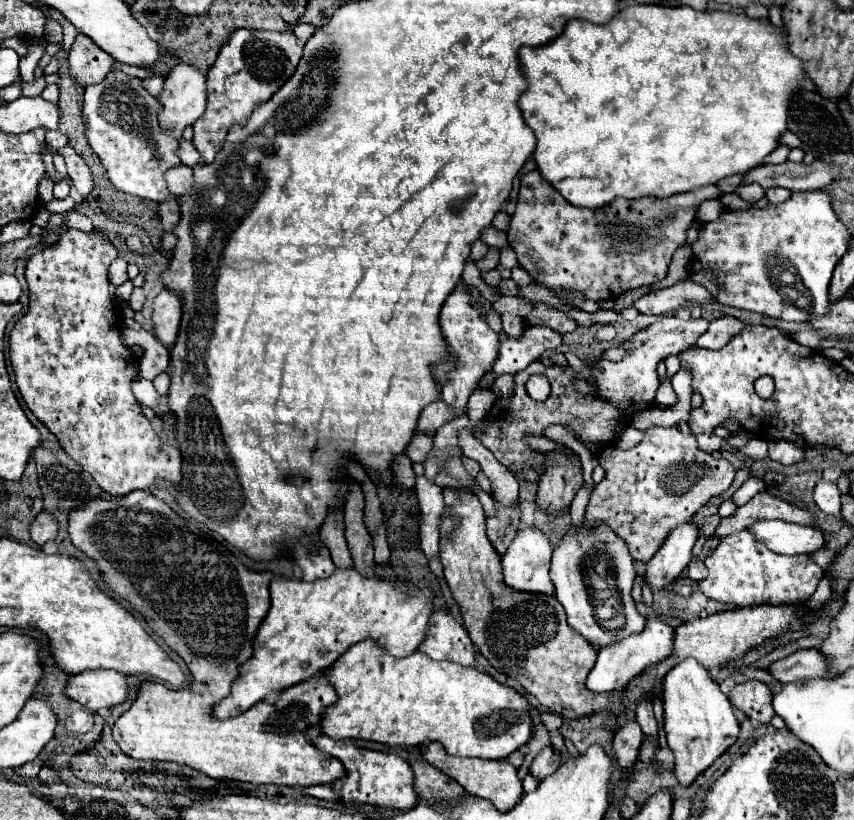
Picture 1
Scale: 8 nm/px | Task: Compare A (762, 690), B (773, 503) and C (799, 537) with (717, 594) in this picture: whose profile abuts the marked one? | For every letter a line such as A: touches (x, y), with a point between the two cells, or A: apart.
A: apart
B: touches (734, 533)
C: touches (772, 549)

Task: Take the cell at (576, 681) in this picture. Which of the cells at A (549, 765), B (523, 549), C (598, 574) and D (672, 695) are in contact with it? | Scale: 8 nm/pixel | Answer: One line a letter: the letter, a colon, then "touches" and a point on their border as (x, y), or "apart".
A: apart
B: touches (515, 588)
C: touches (571, 626)
D: apart

